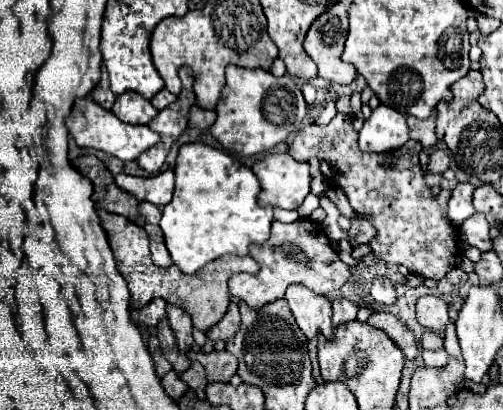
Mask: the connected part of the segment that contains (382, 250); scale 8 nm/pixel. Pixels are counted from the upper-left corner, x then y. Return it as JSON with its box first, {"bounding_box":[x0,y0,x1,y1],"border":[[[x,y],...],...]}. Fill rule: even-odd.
{"bounding_box":[290,113,460,281],"border":[[[338,113],[328,125],[308,125],[306,129],[298,131],[292,145],[290,145],[290,155],[298,161],[304,161],[308,157],[318,157],[320,159],[320,170],[324,177],[340,187],[348,199],[350,205],[356,213],[370,213],[374,215],[374,227],[378,229],[378,235],[372,239],[372,251],[378,259],[384,259],[386,263],[398,263],[406,265],[410,273],[422,275],[426,279],[440,281],[452,267],[458,265],[460,261],[460,247],[458,247],[458,229],[447,219],[447,205],[450,199],[451,190],[442,190],[436,197],[430,193],[428,185],[424,183],[424,173],[418,161],[418,151],[420,143],[408,141],[400,151],[402,157],[394,157],[392,153],[364,153],[358,149],[358,133],[352,129],[352,117]]]}

